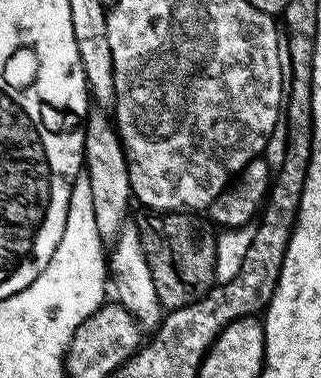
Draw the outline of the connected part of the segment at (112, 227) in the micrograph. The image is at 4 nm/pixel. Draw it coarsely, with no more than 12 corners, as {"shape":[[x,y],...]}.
{"shape":[[87,118],[84,174],[99,240],[132,204],[130,164],[109,118]]}

